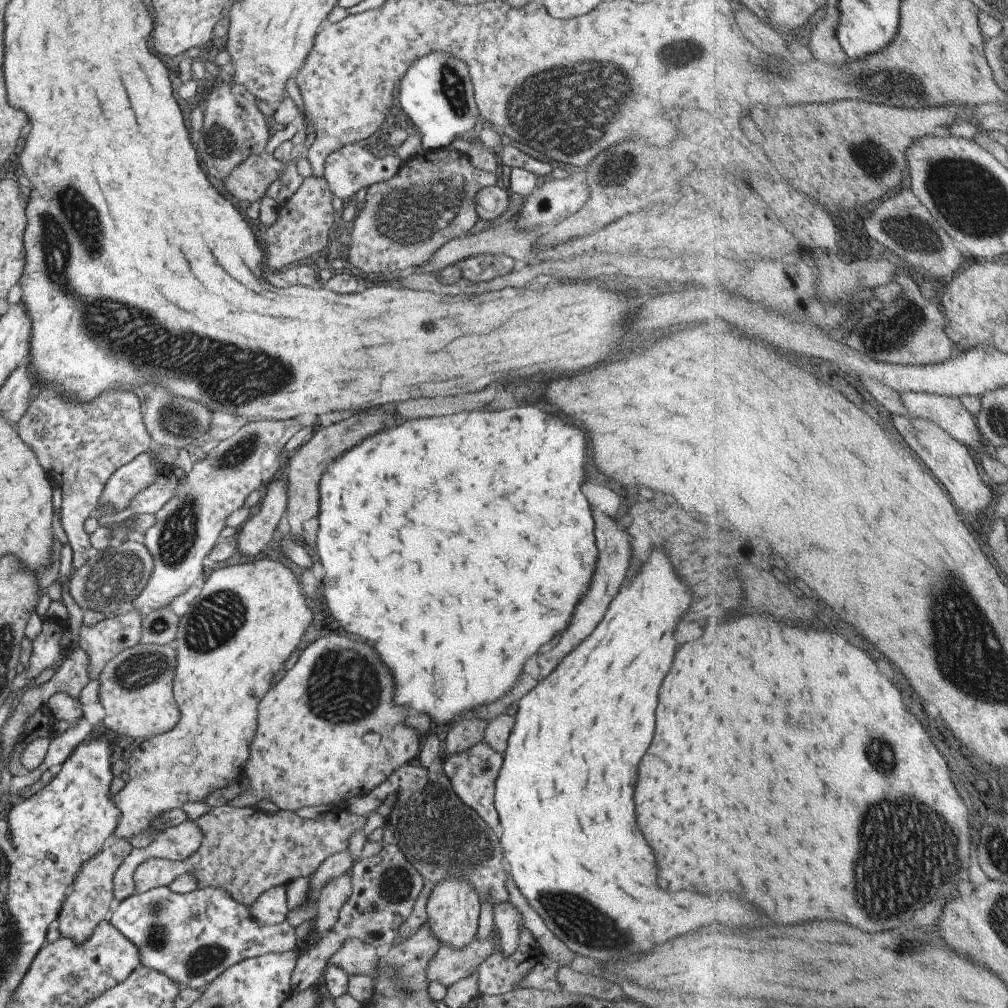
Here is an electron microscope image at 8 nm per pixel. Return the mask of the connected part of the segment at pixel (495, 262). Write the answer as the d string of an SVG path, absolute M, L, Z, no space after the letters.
M486 253L465 257L453 264L466 281L486 281L496 276L507 274L516 268L516 263L506 255Z

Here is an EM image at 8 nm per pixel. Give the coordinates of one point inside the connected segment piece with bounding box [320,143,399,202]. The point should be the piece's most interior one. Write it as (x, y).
(351, 167)

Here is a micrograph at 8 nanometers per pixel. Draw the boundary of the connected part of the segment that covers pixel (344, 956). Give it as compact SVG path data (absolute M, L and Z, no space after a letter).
M346 938L339 948L327 959L327 965L339 967L347 975L371 974L380 950L370 947L355 938Z

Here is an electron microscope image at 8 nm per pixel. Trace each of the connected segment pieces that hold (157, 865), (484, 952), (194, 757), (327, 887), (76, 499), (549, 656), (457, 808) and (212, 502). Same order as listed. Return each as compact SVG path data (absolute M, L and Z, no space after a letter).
M223 805L210 808L193 822L201 831L201 840L197 850L183 860L169 860L161 857L143 859L133 871L131 881L134 893L142 893L155 887L167 887L178 876L193 873L197 889L211 887L220 889L233 900L242 905L251 904L259 894L270 888L287 884L296 878L308 877L328 856L343 852L347 848L347 840L351 834L359 832L366 820L365 815L355 815L341 805L321 813L318 817L301 818L292 812L277 810L275 814L265 814L261 810L235 805Z
M492 930L484 942L477 942L474 936L462 949L439 945L437 952L428 962L426 979L444 987L452 985L463 976L477 971L482 960L494 951L497 941L499 941L498 932Z
M267 552L267 554L260 555L255 559L247 559L244 563L240 562L211 571L201 588L201 592L199 592L199 596L188 604L187 611L178 618L179 626L177 626L177 634L175 634L177 662L175 662L175 676L173 676L173 698L175 698L175 702L179 706L179 716L181 718L175 724L175 728L171 728L169 732L165 732L165 734L161 734L161 736L157 736L153 740L141 742L137 748L134 748L129 764L125 764L125 771L129 774L127 781L124 782L123 788L111 797L113 804L120 812L117 826L112 832L113 840L127 840L130 836L136 835L141 831L151 830L150 824L152 820L163 811L177 808L183 802L201 801L205 795L216 791L221 786L225 786L227 780L237 778L242 774L245 760L249 756L249 742L251 742L253 732L255 732L255 708L257 708L257 702L269 690L269 684L271 684L275 672L283 666L287 656L296 649L299 640L301 640L301 634L311 624L311 610L308 605L309 598L303 592L299 592L299 588L303 589L297 583L293 568L287 568L279 560L271 560L269 556L271 554Z
M349 874L338 876L328 883L324 883L316 900L316 913L311 921L313 934L318 939L325 937L333 926L333 919L337 916L341 905L350 895Z
M35 385L27 410L15 427L19 438L35 455L38 465L61 489L60 524L72 550L71 567L74 572L78 571L94 552L90 535L84 531L84 522L89 515L94 514L102 486L117 468L127 464L151 446L150 436L143 422L141 403L136 392L123 389L102 392L91 403L67 403L64 397L55 395L50 387Z
M593 509L591 512L593 512L593 520L595 520L595 540L597 540L597 550L599 550L597 572L593 574L593 584L589 586L589 592L585 594L585 600L581 600L581 604L577 604L569 628L559 636L557 644L549 652L541 652L537 656L541 676L547 676L563 660L563 656L567 656L581 640L585 640L585 636L589 636L593 632L593 628L601 620L609 600L615 596L619 584L625 580L627 568L629 568L631 546L629 546L629 534L627 534L626 528L621 527L615 519L605 516L599 509Z
M407 762L397 767L389 776L389 780L397 780L398 789L396 801L385 820L385 826L392 832L394 842L403 856L422 878L422 887L412 906L412 911L396 931L398 936L395 945L426 922L426 900L432 888L448 877L459 877L459 880L468 881L474 887L478 900L485 898L492 907L492 911L498 903L505 901L508 895L505 889L505 875L508 872L503 869L501 863L502 848L497 836L472 808L461 802L461 799L453 792L449 779L442 772L429 772L415 762Z
M294 419L289 421L251 420L245 421L241 428L208 447L206 457L203 460L191 463L191 467L186 471L185 484L177 485L176 496L166 502L155 514L156 522L146 531L142 532L137 539L146 548L152 558L152 573L145 583L145 588L140 590L137 598L133 599L130 608L145 612L149 610L159 610L165 608L169 602L177 596L181 596L191 586L191 582L202 573L201 562L203 557L218 542L217 537L221 529L225 527L225 519L234 510L244 504L245 497L251 491L259 488L260 484L267 484L276 478L282 470L284 458L281 456L285 443L300 429Z

